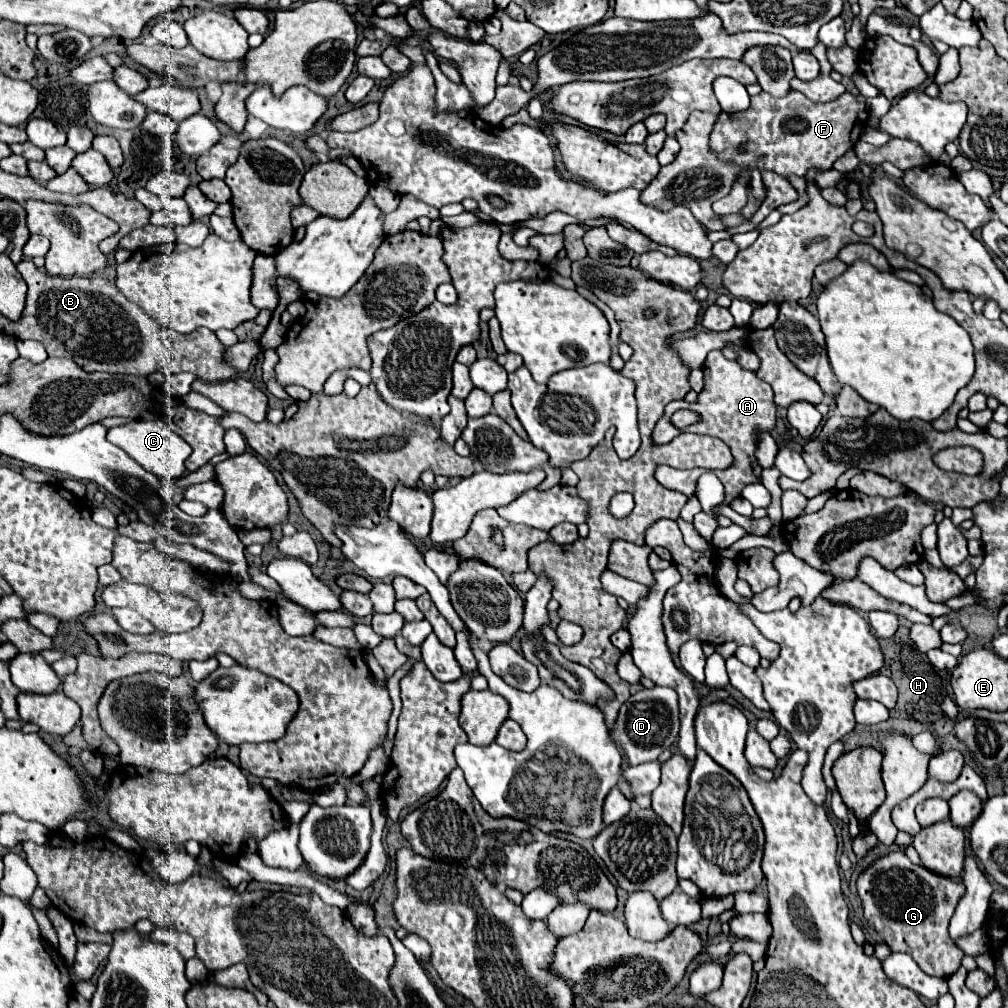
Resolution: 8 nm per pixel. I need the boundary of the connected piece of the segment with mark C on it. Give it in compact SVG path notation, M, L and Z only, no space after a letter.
M136 420L118 428L110 428L108 440L158 478L180 478L186 470L184 462L190 456L190 446L164 420Z

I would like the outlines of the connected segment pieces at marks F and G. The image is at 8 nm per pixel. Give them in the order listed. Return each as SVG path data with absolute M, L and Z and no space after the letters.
M790 90L784 98L768 96L760 92L752 98L750 108L744 112L728 114L720 112L710 132L710 150L724 162L738 164L740 174L734 180L728 196L712 204L716 214L734 214L748 204L752 170L772 170L784 178L790 174L804 176L810 168L830 170L832 164L844 156L860 138L868 110L864 102L856 102L854 94L844 92L834 102L818 104Z
M900 850L886 852L878 856L864 872L860 872L856 880L856 888L862 900L864 908L864 918L870 922L870 926L878 932L878 936L890 946L892 952L904 952L910 954L912 960L920 966L922 972L928 976L940 976L948 978L960 968L960 962L964 957L964 952L948 936L948 922L956 910L958 900L964 896L966 886L960 880L946 878L942 874L936 874L924 866L916 866L908 860L908 856Z

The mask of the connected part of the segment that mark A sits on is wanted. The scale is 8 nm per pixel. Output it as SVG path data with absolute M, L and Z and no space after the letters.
M714 350L708 354L706 362L704 362L704 388L698 394L696 402L686 402L686 400L678 400L678 402L670 402L664 410L664 416L658 420L656 428L654 428L654 442L656 444L668 444L674 440L674 436L682 434L684 430L676 428L672 424L672 414L680 408L690 408L694 412L700 412L702 422L690 426L690 432L698 432L698 434L710 434L710 436L718 436L722 442L726 442L734 454L734 464L726 470L716 470L718 480L724 484L724 504L732 504L734 500L742 498L742 490L748 484L760 482L760 474L762 474L762 466L756 460L756 448L758 448L758 438L764 432L772 432L776 426L776 404L774 404L774 396L772 396L772 388L770 384L756 380L754 372L746 372L738 366L738 362L734 360L726 360L720 350Z

